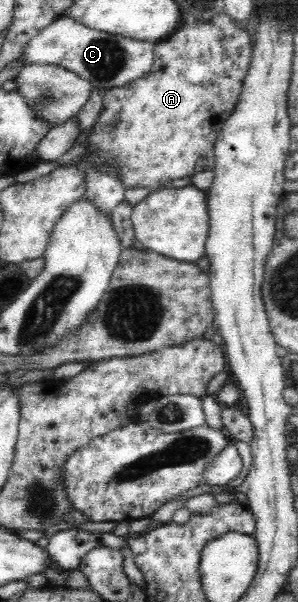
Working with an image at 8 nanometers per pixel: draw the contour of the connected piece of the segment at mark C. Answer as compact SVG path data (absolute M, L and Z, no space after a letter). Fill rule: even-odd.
M62 17L30 39L17 61L24 65L40 63L65 67L88 80L93 87L106 91L124 87L125 83L147 74L152 69L154 48L152 42L96 31L71 18Z

